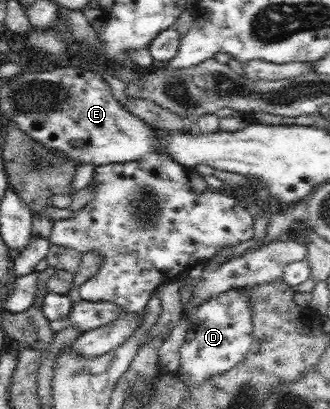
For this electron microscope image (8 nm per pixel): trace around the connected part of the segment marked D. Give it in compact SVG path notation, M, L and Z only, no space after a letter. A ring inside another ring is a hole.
M227 290L197 307L196 314L191 317L191 324L187 330L185 343L180 348L181 359L178 375L189 383L201 384L217 374L225 374L233 366L240 363L251 350L254 333L253 316L251 315L251 305L248 296L240 290Z

